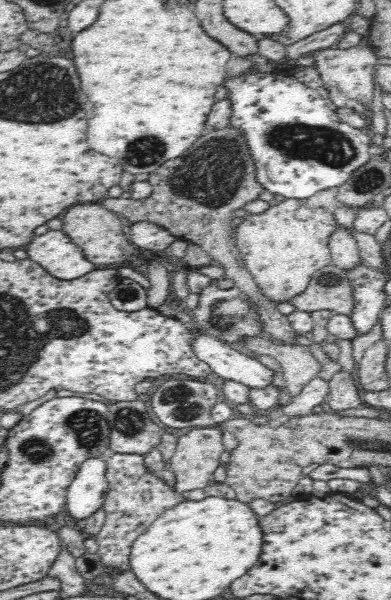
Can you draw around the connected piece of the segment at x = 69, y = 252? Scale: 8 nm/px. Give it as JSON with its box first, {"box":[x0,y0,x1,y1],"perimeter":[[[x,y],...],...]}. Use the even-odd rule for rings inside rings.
{"box":[28,231,99,280],"perimeter":[[[62,231],[38,235],[28,245],[28,255],[31,261],[44,267],[51,276],[63,280],[76,279],[99,268],[86,261],[84,253]]]}

